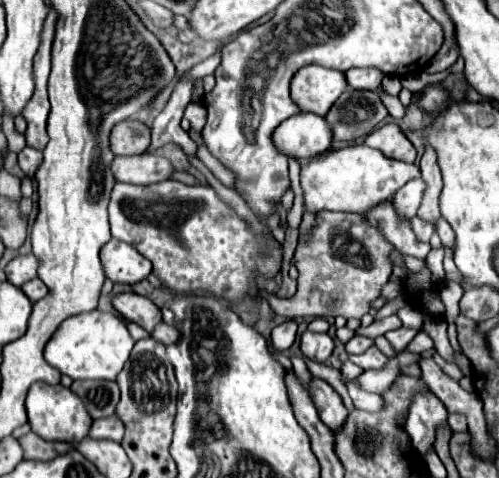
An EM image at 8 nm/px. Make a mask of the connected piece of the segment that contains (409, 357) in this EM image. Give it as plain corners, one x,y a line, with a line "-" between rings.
398,352
396,356
392,356
384,368
380,370
366,370
362,376
358,376
358,382
364,390
370,390
370,392
376,392
376,394
382,394
384,390
388,390
388,386
392,386
392,382
396,380
396,376
400,374
400,368
402,366
408,366
408,364
414,364
420,360
420,354
414,354
414,352

